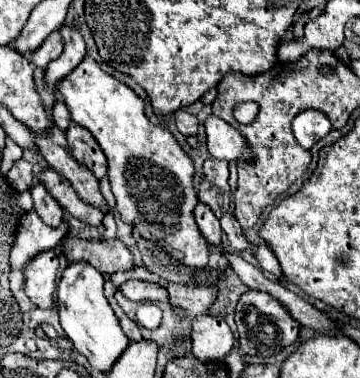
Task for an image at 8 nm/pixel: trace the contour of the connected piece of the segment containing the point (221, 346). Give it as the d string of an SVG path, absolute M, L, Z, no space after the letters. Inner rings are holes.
M203 314L193 320L191 326L191 342L193 354L199 360L215 362L223 360L225 354L233 348L235 338L225 322L225 314Z

